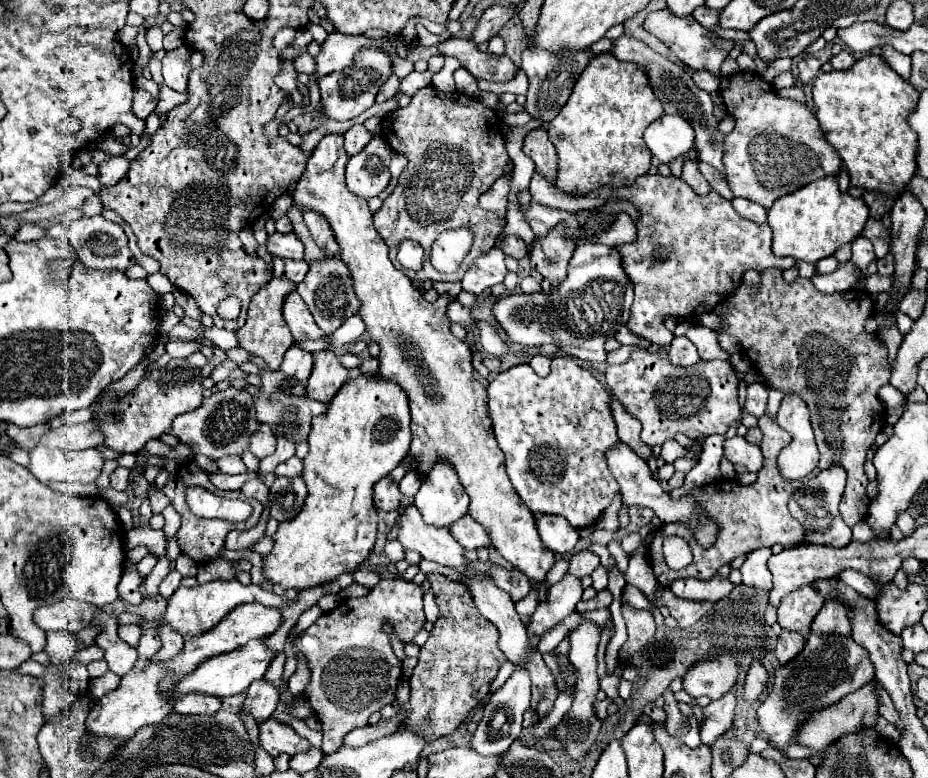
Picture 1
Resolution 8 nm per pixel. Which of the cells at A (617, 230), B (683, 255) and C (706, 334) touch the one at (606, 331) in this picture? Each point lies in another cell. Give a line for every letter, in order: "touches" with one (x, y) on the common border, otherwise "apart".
A: touches (601, 243)
B: touches (629, 280)
C: apart

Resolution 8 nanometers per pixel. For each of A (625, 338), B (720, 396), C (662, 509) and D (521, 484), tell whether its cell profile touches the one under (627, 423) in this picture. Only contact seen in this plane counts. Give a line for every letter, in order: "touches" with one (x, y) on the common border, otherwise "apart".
A: apart
B: touches (634, 417)
C: touches (632, 450)
D: touches (614, 418)

